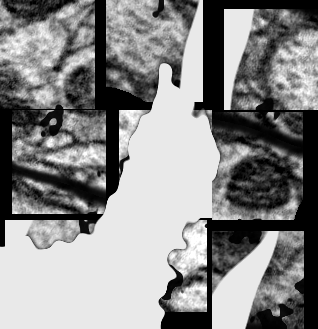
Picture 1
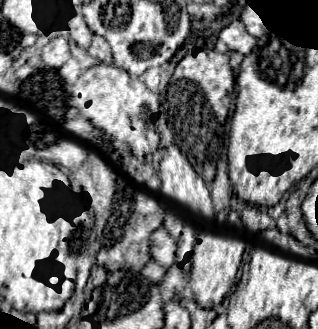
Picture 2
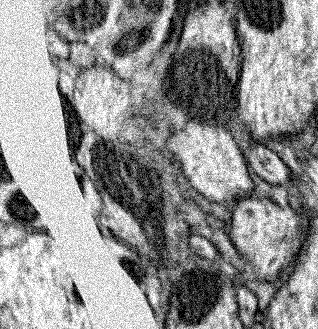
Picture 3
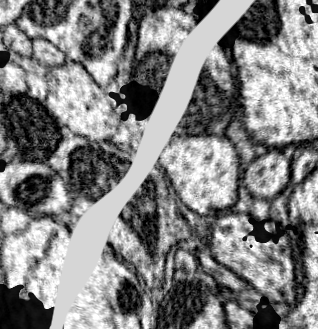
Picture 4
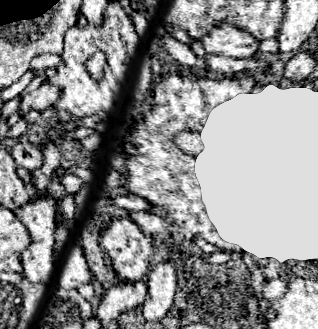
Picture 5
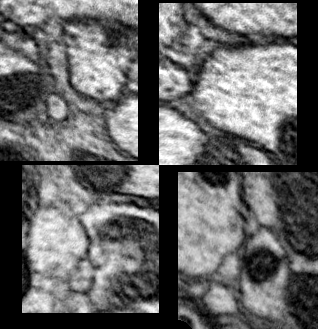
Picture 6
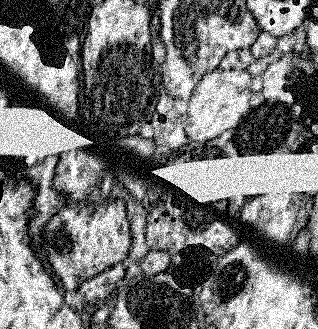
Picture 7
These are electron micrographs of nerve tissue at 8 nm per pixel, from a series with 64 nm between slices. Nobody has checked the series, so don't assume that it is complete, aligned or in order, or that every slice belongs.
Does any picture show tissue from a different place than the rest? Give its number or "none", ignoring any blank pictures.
5

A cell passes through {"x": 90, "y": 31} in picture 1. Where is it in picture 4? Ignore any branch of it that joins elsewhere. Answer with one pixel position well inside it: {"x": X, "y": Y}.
{"x": 46, "y": 53}

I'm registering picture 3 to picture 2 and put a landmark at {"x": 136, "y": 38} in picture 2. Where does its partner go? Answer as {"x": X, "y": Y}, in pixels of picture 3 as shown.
{"x": 114, "y": 31}

